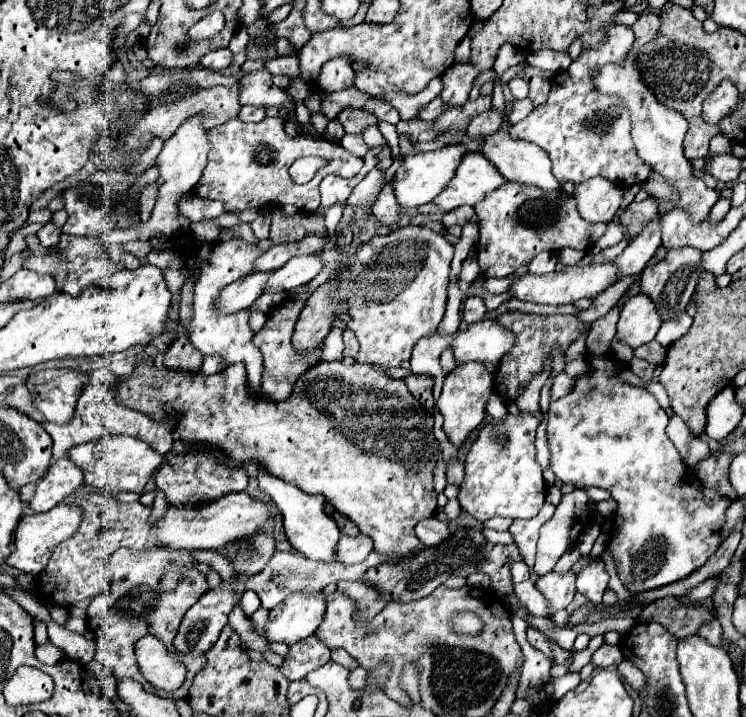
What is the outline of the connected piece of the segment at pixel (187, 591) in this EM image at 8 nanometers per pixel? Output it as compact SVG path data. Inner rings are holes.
M128 548L116 550L114 556L110 558L112 588L108 590L108 594L100 594L90 602L88 620L92 620L92 628L96 630L94 632L96 634L94 640L98 644L96 660L102 662L104 666L108 666L116 678L132 678L132 680L140 682L146 692L154 692L160 696L168 696L172 700L180 700L180 698L186 698L188 688L194 680L194 674L198 674L204 668L204 662L206 662L204 656L198 656L198 658L180 656L180 660L188 668L188 676L186 676L186 682L174 692L160 692L152 684L144 682L144 676L138 670L136 656L134 656L136 640L146 634L158 636L168 646L168 650L174 650L172 640L176 636L176 630L178 630L184 614L200 600L202 594L208 592L208 582L204 582L204 574L200 574L200 572L196 572L196 574L188 572L188 576L178 584L176 590L162 592L158 586L158 580L162 576L164 564L172 562L172 556L176 556L174 550L170 550L170 552L128 550Z

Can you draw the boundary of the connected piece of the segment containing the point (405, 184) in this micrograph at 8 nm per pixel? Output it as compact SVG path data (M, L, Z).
M406 134L400 136L400 150L404 152L404 162L396 172L396 190L394 192L396 192L398 204L404 208L422 206L422 204L432 202L436 198L436 194L440 194L440 190L444 190L444 186L448 186L448 182L452 180L452 174L456 172L456 166L460 166L460 158L464 158L464 154L466 154L464 144L450 144L440 150L434 150L434 152L418 152L418 150L414 150L414 146Z

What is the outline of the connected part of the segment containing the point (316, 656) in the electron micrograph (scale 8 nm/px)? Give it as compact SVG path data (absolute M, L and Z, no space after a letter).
M312 635L292 644L282 666L278 668L288 680L302 680L308 672L320 668L330 660L330 650Z

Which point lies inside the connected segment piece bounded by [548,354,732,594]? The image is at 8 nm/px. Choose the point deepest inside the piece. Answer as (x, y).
(665, 529)

